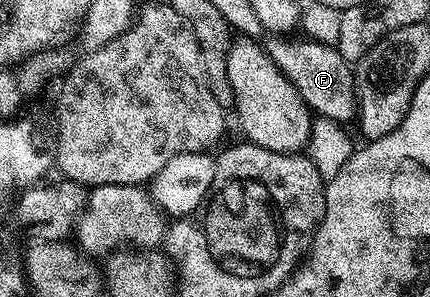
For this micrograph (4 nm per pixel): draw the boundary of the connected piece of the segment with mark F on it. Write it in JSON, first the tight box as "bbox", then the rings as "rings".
{"bbox":[266,37,358,124],"rings":[[[271,37],[266,40],[267,56],[289,77],[301,93],[309,108],[320,118],[348,124],[358,114],[358,88],[355,86],[353,67],[334,46],[312,41],[286,43],[286,38]]]}

